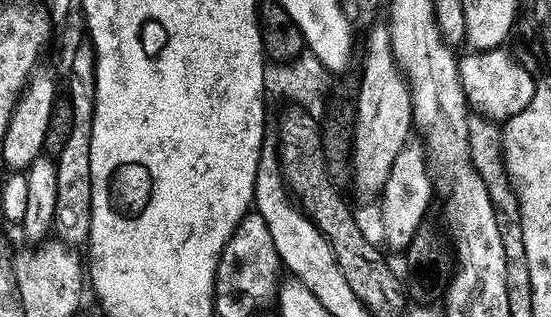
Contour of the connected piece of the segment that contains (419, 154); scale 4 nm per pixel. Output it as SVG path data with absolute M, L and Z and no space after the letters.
M411 140L392 160L388 180L382 185L382 238L398 252L405 251L415 234L419 233L422 221L426 218L426 209L430 206L430 197L436 191L436 182L432 177L432 166L428 161L428 151L421 141Z

